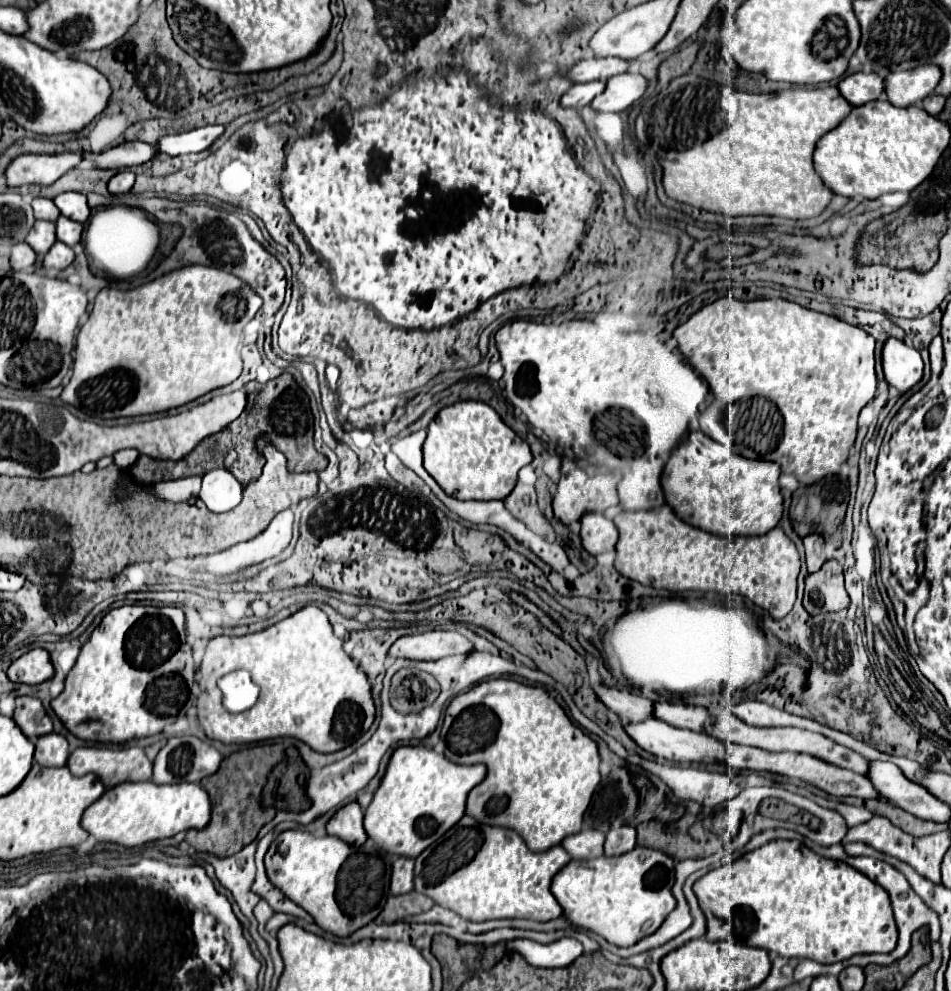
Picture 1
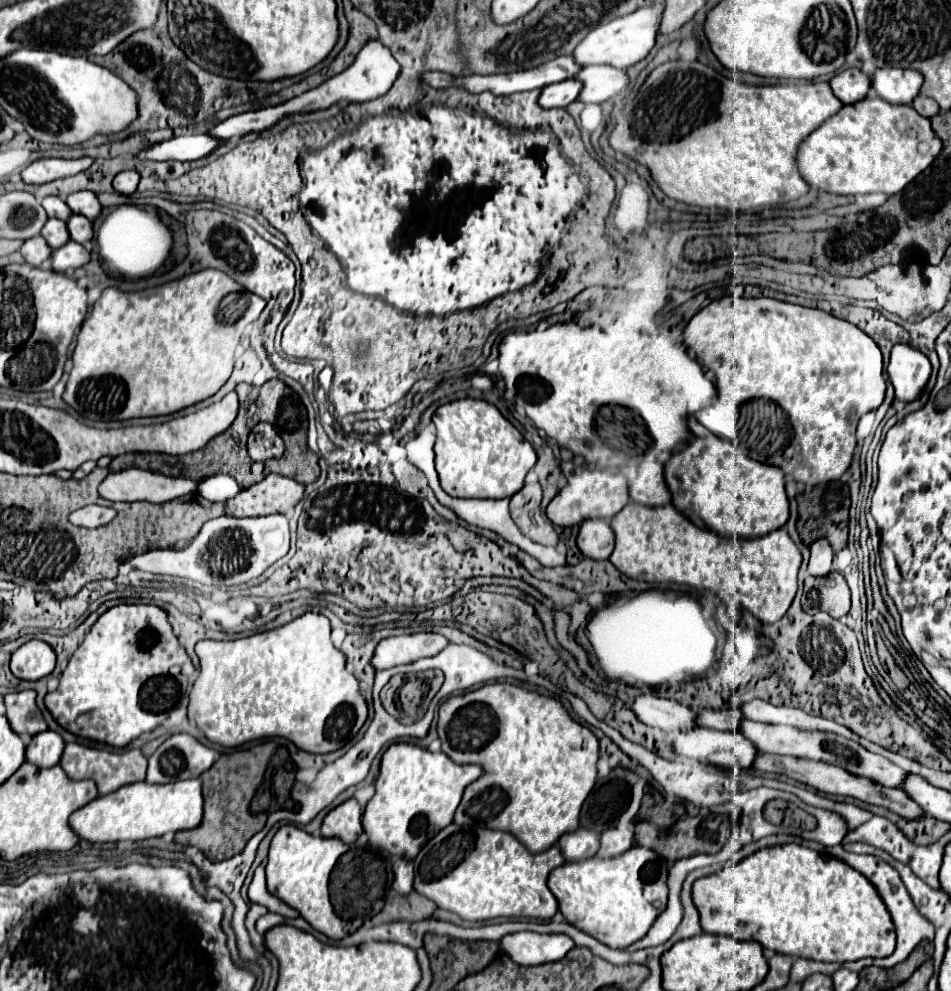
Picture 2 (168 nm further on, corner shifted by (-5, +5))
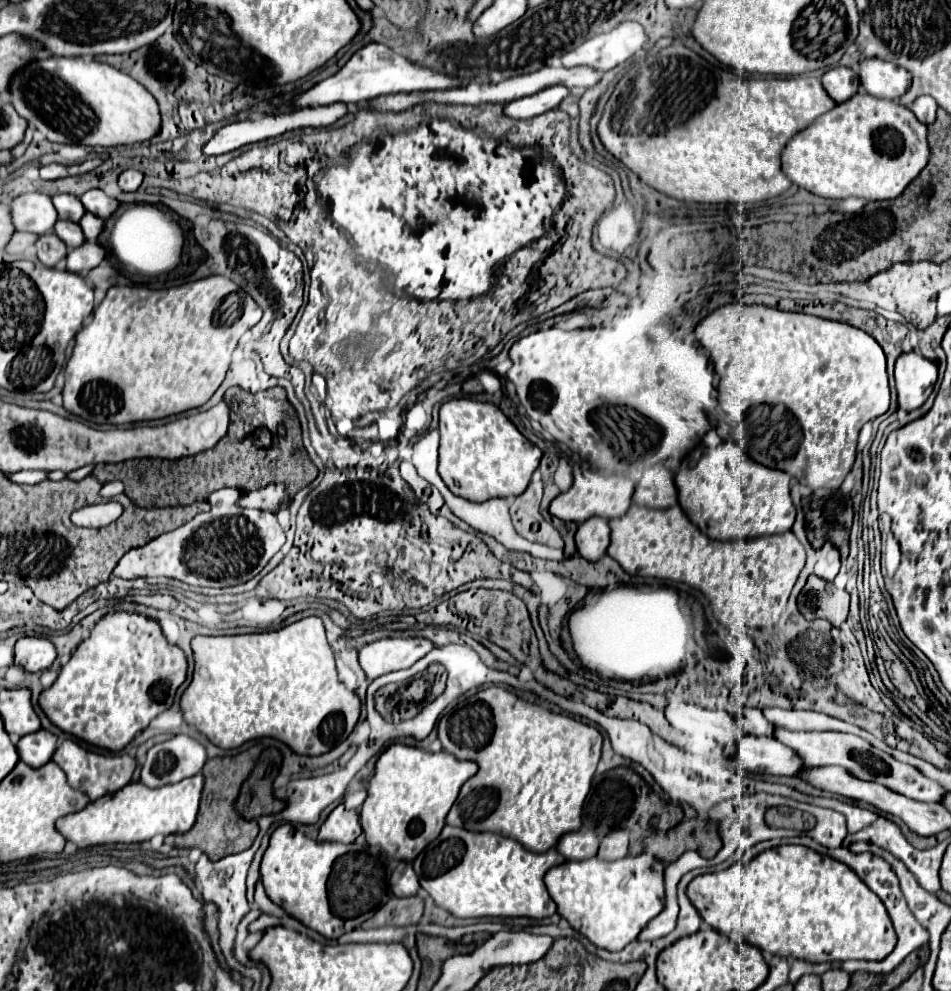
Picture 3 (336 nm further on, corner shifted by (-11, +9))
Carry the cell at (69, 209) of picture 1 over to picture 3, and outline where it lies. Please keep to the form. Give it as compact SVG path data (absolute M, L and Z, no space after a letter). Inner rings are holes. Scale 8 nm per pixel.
M88 190L80 196L80 202L88 212L92 212L98 218L108 218L118 208L118 200L106 196L102 190Z

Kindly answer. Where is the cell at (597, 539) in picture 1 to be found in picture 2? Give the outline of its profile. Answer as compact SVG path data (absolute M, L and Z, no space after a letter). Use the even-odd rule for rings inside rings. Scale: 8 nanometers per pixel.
M584 520L576 538L578 550L592 560L606 560L614 550L614 532L606 520Z

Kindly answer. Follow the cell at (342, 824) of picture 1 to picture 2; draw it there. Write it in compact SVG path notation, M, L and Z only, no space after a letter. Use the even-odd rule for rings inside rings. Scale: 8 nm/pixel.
M354 798L342 802L322 822L324 838L340 838L346 844L352 844L362 834L362 810Z

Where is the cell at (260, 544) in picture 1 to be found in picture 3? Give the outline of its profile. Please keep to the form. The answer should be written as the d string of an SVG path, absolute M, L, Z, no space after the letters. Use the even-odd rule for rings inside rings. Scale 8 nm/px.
M222 488L222 490L212 492L208 498L212 508L208 512L194 516L184 526L172 532L166 532L140 548L132 548L130 552L122 556L122 560L118 562L112 574L118 578L168 576L168 578L176 578L192 586L212 586L212 588L224 588L224 586L234 586L234 584L252 580L270 562L270 558L284 546L286 536L274 512L256 510L256 508L240 508L236 504L238 498L240 498L240 492L236 488Z

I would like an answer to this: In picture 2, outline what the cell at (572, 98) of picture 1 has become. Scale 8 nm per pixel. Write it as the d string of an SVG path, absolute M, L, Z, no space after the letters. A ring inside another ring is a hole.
M564 80L560 84L552 84L544 88L538 96L538 104L546 110L550 108L566 108L570 102L578 98L582 84L578 80Z

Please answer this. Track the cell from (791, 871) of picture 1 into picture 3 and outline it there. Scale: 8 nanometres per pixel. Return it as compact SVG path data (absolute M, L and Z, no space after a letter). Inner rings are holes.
M806 846L770 848L746 864L736 862L728 870L702 874L690 882L688 898L710 928L736 942L744 940L760 950L786 958L802 958L810 962L882 960L894 950L898 940L882 900L866 888L858 874L850 872L846 864Z

